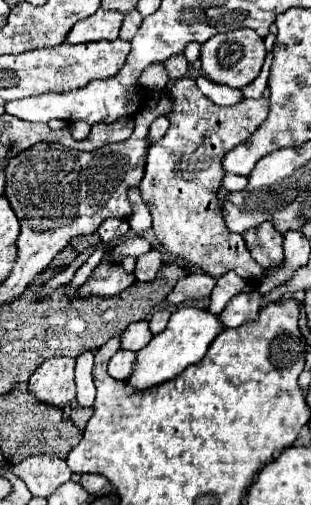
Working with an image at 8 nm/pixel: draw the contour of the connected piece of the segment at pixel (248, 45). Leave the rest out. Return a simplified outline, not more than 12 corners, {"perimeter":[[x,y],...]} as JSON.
{"perimeter":[[253,29],[219,33],[201,45],[207,79],[243,89],[267,49]]}

